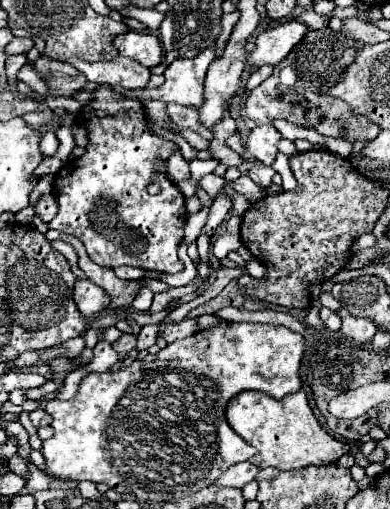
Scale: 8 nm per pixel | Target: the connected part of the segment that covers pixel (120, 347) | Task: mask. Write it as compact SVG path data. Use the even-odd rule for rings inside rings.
M123 334L117 342L113 342L113 348L119 352L121 358L119 358L119 362L111 368L111 372L117 372L117 370L119 370L119 366L121 366L121 362L123 362L125 354L127 354L129 350L133 350L135 344L137 344L137 336L135 336L135 334Z

